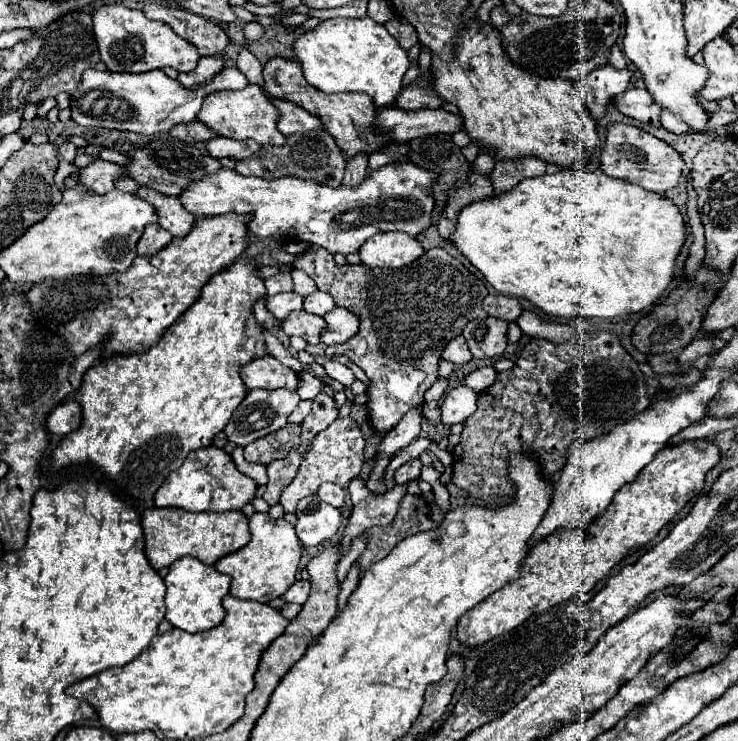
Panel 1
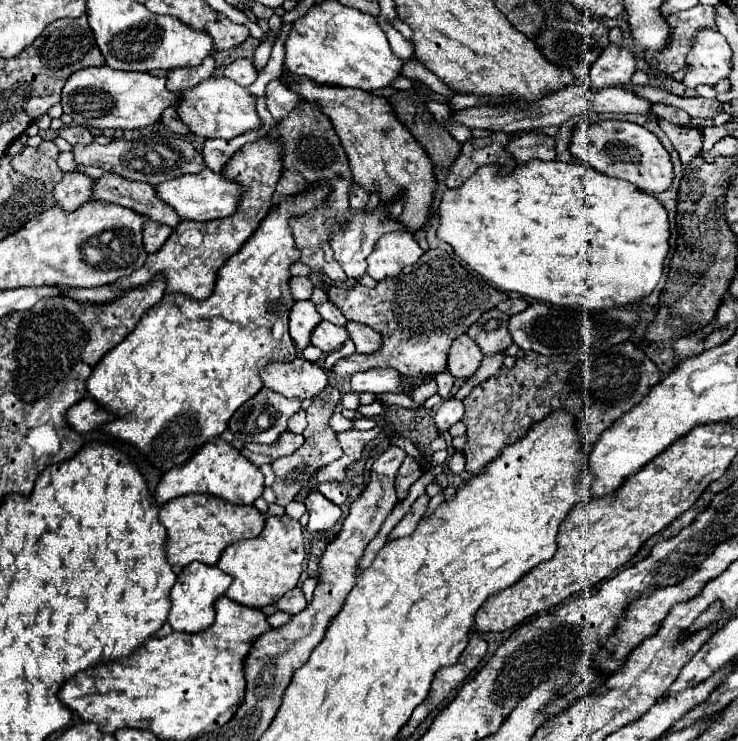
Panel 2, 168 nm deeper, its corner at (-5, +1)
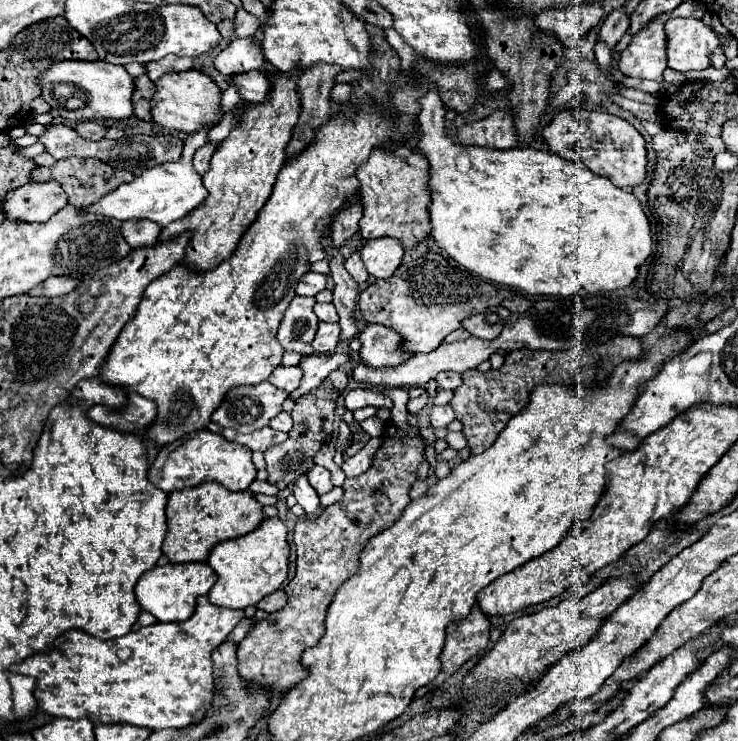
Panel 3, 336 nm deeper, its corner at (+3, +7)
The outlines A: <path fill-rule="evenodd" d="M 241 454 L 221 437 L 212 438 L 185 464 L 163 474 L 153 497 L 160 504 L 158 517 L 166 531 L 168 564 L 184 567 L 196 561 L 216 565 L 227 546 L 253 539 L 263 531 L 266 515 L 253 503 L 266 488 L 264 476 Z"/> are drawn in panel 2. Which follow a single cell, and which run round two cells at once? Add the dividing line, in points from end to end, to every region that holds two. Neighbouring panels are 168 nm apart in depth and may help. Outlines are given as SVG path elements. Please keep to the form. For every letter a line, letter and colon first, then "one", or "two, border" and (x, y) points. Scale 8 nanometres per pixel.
A: two, border (160, 505), (174, 497), (189, 493), (206, 493), (219, 497), (229, 503), (252, 505)

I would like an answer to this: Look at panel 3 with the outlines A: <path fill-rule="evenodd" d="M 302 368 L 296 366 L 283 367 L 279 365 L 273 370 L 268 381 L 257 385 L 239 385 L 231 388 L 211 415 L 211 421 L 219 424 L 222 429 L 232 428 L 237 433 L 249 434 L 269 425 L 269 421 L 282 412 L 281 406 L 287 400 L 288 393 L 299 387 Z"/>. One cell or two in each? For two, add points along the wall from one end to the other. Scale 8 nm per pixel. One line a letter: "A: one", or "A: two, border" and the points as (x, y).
A: two, border (267, 381), (278, 387), (288, 392)

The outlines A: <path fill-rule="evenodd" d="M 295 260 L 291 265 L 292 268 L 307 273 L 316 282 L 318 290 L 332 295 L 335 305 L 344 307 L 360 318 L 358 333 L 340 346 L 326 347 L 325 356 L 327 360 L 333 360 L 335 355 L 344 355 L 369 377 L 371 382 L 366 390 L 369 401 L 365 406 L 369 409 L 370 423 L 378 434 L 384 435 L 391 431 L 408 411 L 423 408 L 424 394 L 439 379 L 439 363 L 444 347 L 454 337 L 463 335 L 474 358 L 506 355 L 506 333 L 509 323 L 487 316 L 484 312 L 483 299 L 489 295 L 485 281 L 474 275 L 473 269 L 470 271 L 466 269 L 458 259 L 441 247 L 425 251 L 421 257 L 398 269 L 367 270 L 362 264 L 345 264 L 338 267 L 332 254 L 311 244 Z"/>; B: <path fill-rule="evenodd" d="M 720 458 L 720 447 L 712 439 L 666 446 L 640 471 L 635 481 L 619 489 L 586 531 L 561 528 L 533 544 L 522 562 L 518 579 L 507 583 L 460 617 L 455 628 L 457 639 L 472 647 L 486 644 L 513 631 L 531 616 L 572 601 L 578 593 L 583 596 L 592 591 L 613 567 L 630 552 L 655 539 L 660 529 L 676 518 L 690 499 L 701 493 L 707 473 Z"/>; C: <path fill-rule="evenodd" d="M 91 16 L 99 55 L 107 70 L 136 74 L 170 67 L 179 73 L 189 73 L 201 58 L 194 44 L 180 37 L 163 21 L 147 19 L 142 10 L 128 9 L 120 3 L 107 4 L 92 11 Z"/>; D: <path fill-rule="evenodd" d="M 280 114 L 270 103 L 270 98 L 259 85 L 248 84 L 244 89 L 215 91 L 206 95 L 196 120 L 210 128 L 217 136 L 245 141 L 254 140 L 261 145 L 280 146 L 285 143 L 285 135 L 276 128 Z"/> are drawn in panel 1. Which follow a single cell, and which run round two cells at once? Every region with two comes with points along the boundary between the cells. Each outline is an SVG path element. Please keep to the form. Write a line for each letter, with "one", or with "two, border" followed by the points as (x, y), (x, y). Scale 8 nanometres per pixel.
A: two, border (486, 316), (472, 319), (463, 328), (461, 334)
B: one
C: one
D: one

